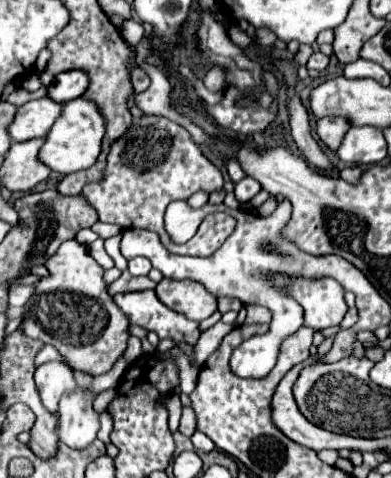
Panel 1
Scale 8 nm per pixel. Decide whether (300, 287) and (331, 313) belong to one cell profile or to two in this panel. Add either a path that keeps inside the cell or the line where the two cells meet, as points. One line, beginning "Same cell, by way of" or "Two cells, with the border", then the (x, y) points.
Same cell, by way of (316, 295)

